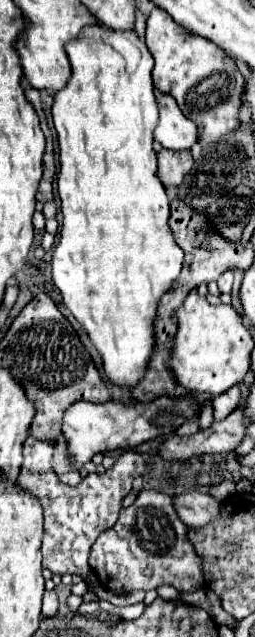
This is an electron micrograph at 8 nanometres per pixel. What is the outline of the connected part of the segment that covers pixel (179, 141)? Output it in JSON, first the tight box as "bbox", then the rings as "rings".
{"bbox":[155,93,197,151],"rings":[[[157,93],[159,105],[159,123],[155,127],[155,141],[159,141],[165,149],[171,151],[189,151],[197,139],[197,125],[183,115],[177,107],[177,101],[171,95]]]}

